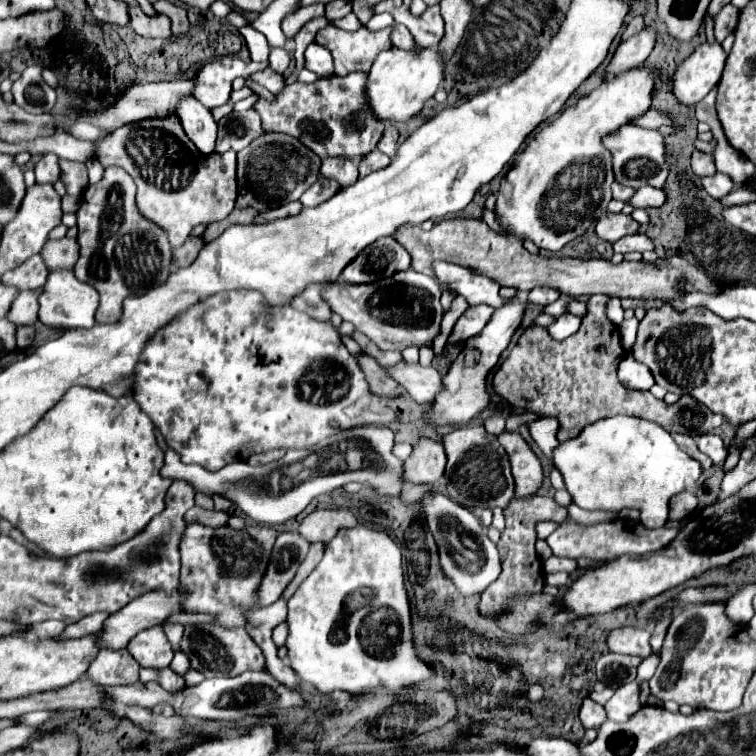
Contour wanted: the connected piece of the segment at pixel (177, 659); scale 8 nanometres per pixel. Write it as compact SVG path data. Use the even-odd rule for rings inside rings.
M176 652L176 654L174 654L174 660L170 662L170 668L176 670L180 676L186 674L188 668L190 668L190 660L188 660L188 656L182 654L182 652Z

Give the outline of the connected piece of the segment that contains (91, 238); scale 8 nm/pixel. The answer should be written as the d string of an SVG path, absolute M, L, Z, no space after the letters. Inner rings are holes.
M112 166L104 170L104 176L98 184L86 188L86 192L80 198L80 208L76 212L80 256L78 256L78 264L74 266L74 274L78 276L78 280L92 284L100 294L100 306L96 312L98 324L112 324L114 320L118 320L122 314L122 300L126 296L138 296L162 284L168 278L170 270L174 268L172 248L166 232L140 216L134 196L136 196L136 184L132 176L128 176L126 170Z

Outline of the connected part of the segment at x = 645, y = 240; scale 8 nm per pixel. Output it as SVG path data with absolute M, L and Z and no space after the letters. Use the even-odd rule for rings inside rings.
M636 234L636 236L624 236L622 240L614 242L614 252L626 254L626 252L646 252L654 250L652 240L646 234Z

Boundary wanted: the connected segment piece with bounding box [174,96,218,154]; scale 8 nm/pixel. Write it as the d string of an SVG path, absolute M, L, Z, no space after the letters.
M188 96L178 102L174 112L186 132L186 136L196 144L202 154L210 154L216 144L216 122L208 108L204 108L196 98Z

